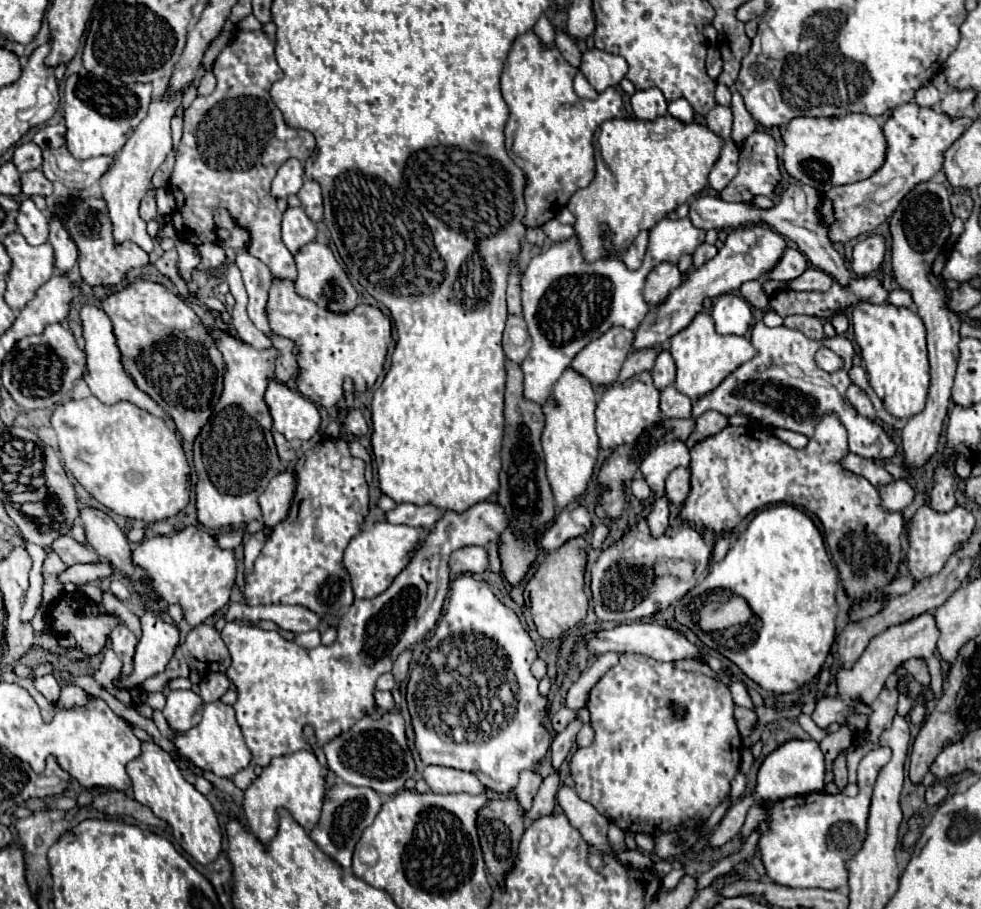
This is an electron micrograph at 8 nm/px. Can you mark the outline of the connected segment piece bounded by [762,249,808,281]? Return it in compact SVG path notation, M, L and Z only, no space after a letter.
M786 249L784 257L780 259L780 265L776 265L776 269L772 269L772 273L768 273L768 277L762 277L762 279L790 281L790 279L796 279L798 275L802 275L806 269L808 269L806 255L798 249Z

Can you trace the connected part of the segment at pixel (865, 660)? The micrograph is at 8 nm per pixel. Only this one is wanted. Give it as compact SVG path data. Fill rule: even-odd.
M924 613L924 617L916 617L916 621L908 621L908 625L896 625L896 629L888 629L888 633L880 633L880 637L874 637L850 669L838 667L838 671L834 675L836 693L818 697L816 709L812 713L814 723L818 723L820 727L828 727L830 723L846 725L846 719L848 719L848 715L854 713L854 707L862 705L862 703L870 705L878 697L878 693L884 689L888 675L894 673L902 665L902 661L906 661L910 657L924 657L928 661L928 669L932 675L930 687L932 687L932 693L936 697L940 697L943 693L943 677L942 671L940 671L940 661L934 657L936 637L938 637L938 633L936 633L936 623L934 623L932 613Z

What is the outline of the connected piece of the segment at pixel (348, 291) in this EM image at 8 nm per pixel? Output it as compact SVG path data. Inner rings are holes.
M308 243L296 255L296 265L298 265L298 279L294 285L296 285L296 293L300 297L314 301L318 307L328 309L332 313L348 313L358 305L358 293L352 287L344 269L338 265L330 247L326 247L322 243Z

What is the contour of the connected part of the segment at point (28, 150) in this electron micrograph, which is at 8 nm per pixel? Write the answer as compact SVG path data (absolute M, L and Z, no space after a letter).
M24 143L14 149L14 165L20 173L40 169L42 165L42 149L36 143Z

